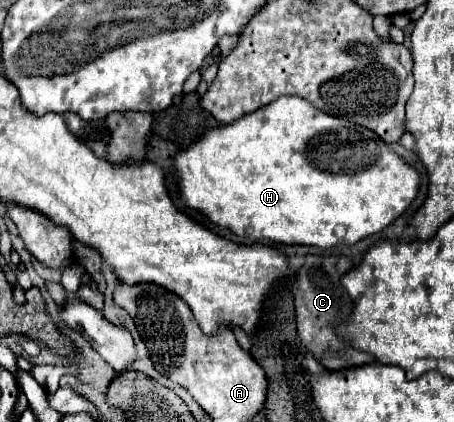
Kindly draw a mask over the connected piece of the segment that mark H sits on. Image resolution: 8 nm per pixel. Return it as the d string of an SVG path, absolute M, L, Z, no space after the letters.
M283 95L233 123L207 129L195 143L175 155L173 167L185 207L203 213L211 223L229 229L239 239L271 239L285 245L333 247L339 243L339 225L345 227L343 241L353 245L383 231L419 193L419 173L373 131L329 115L293 95Z

